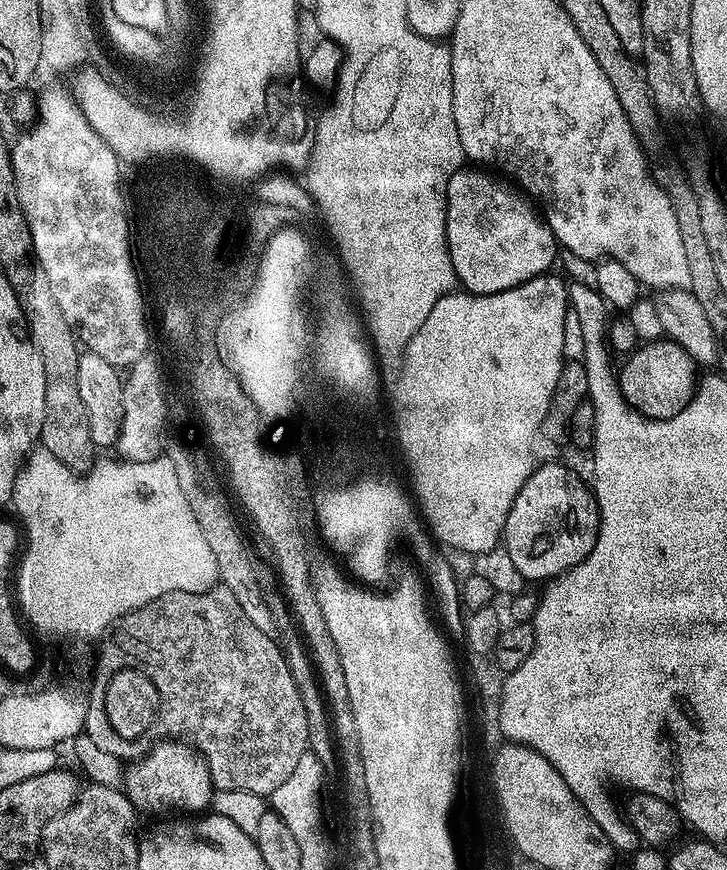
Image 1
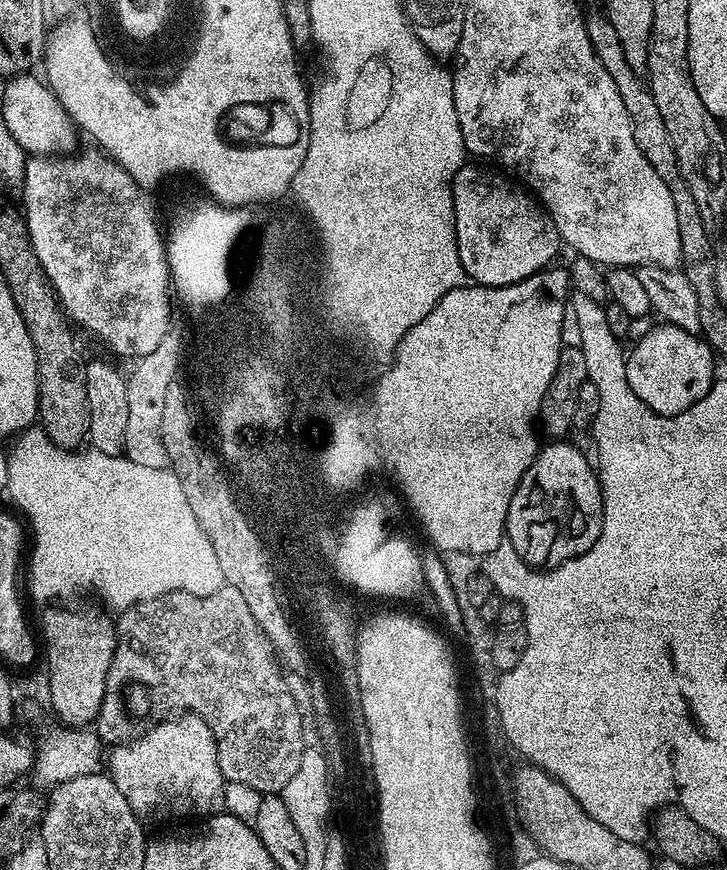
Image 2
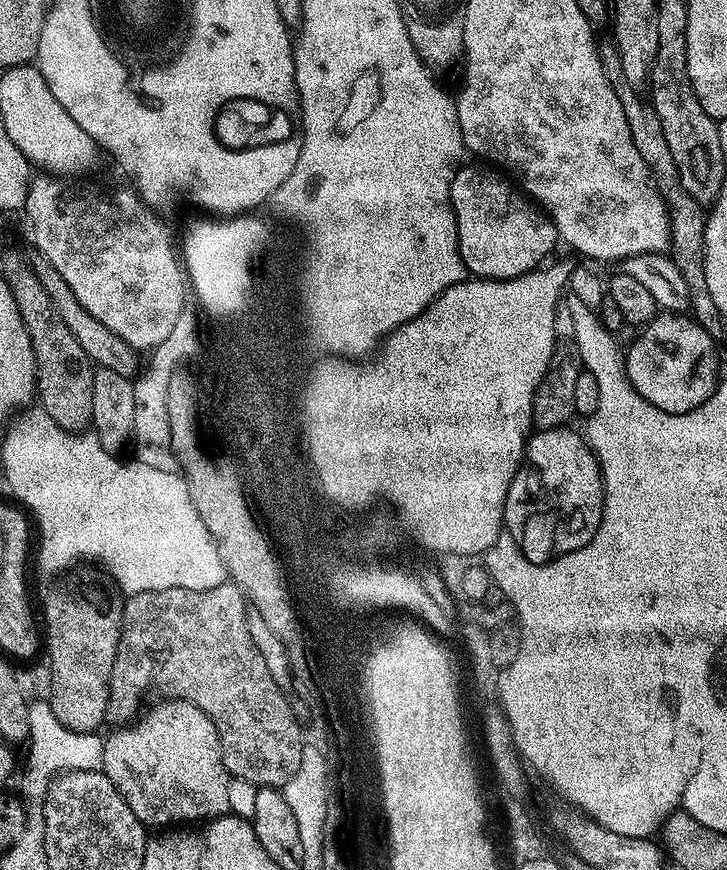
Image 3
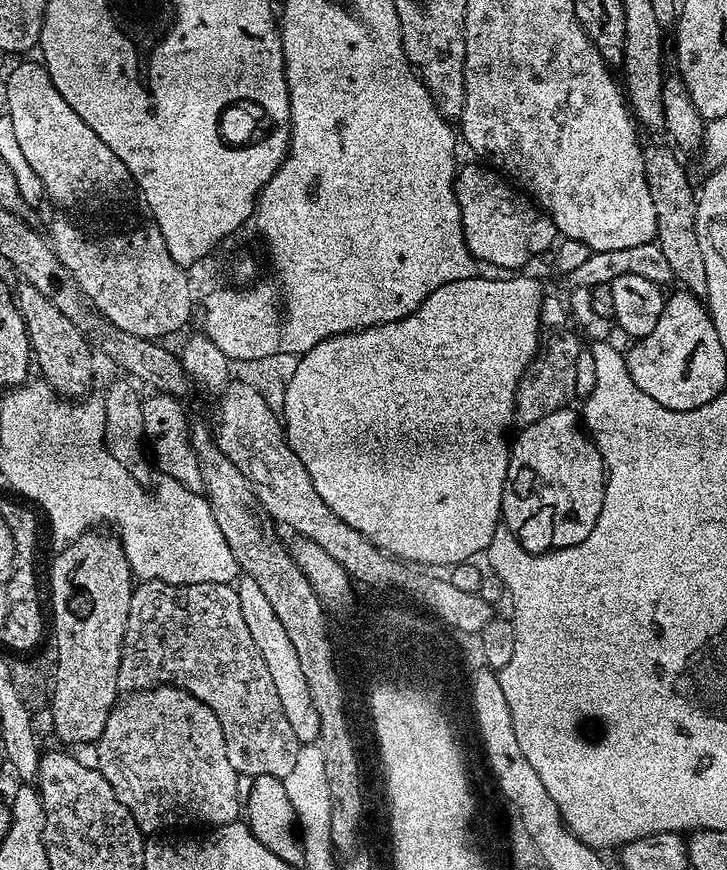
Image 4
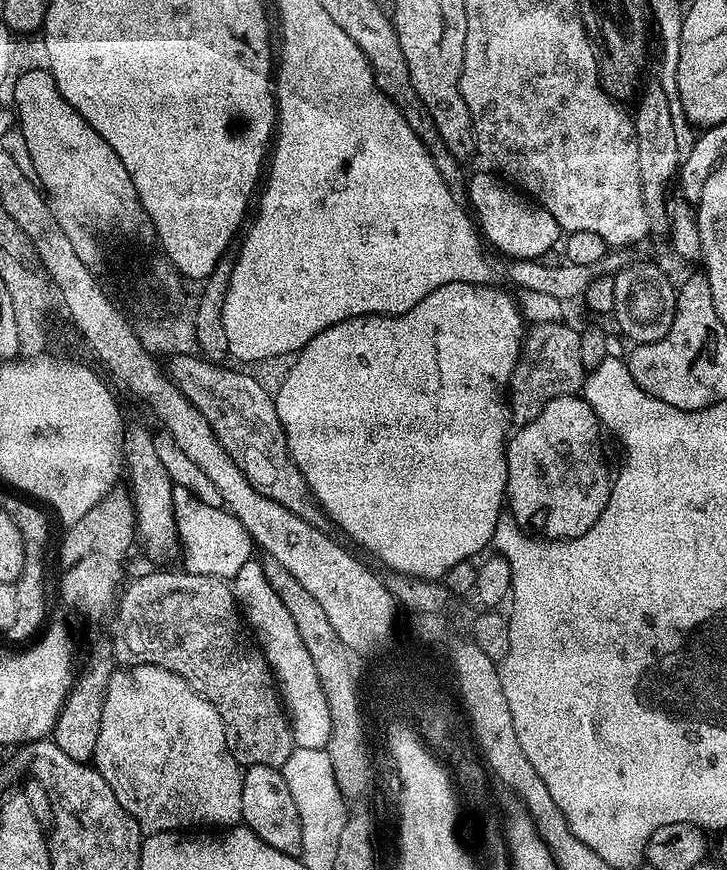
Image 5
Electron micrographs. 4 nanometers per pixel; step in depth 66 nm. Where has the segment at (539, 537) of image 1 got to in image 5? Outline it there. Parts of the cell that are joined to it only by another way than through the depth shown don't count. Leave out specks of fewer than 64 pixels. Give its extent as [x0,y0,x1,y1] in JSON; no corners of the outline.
[506,394,614,542]

